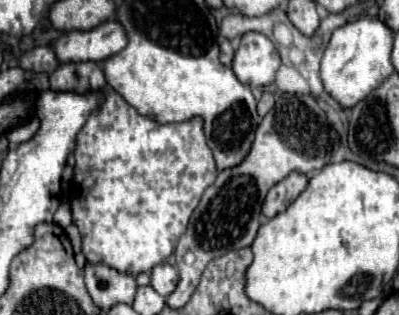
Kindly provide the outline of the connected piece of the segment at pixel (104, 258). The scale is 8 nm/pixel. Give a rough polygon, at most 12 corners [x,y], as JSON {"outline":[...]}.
{"outline":[[112,88],[78,132],[70,208],[92,264],[174,252],[218,176],[200,118]]}

